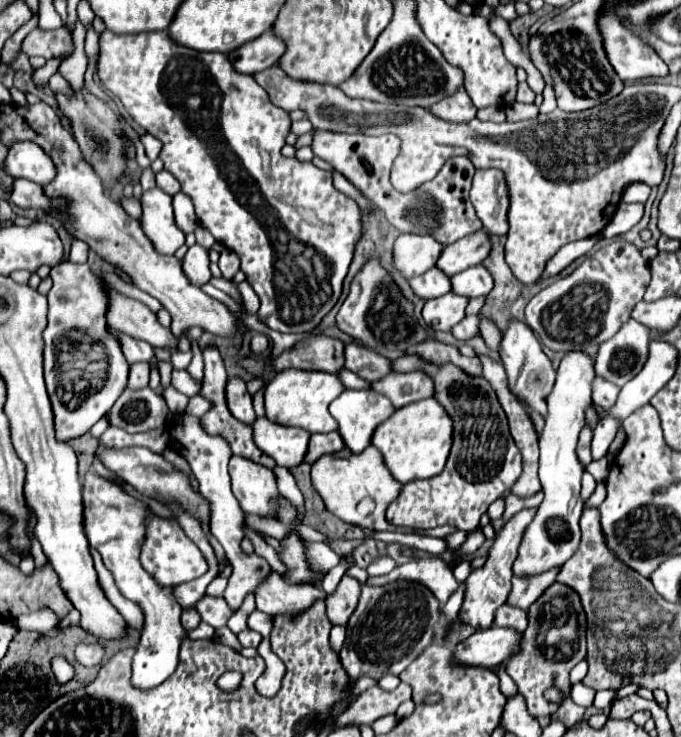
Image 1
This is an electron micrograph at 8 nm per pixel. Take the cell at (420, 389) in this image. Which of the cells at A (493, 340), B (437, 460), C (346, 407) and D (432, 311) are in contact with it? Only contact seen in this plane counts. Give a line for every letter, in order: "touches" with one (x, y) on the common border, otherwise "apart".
A: apart
B: touches (414, 402)
C: touches (385, 396)
D: apart

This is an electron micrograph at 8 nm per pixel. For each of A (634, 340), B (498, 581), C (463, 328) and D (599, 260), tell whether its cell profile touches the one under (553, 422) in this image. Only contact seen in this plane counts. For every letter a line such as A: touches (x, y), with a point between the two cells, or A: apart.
A: touches (593, 366)
B: touches (520, 542)
C: apart
D: touches (575, 349)

